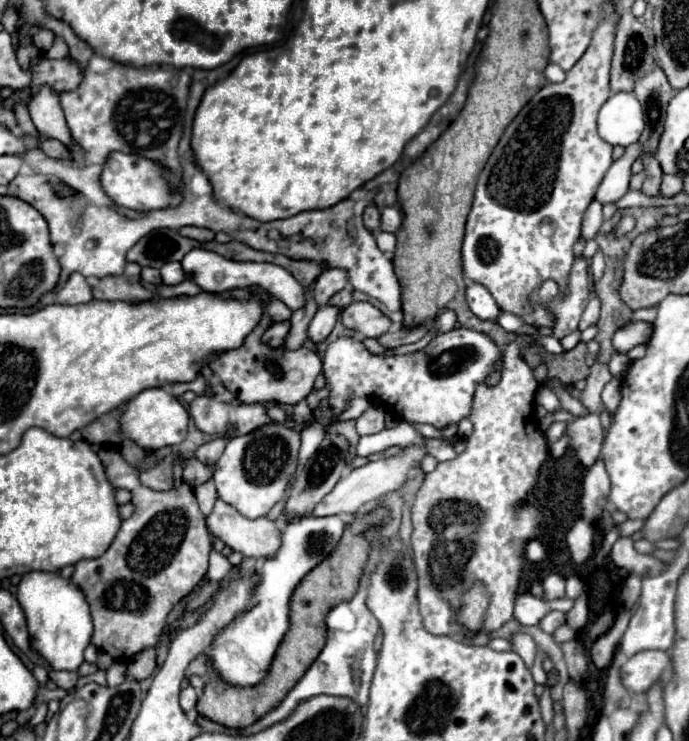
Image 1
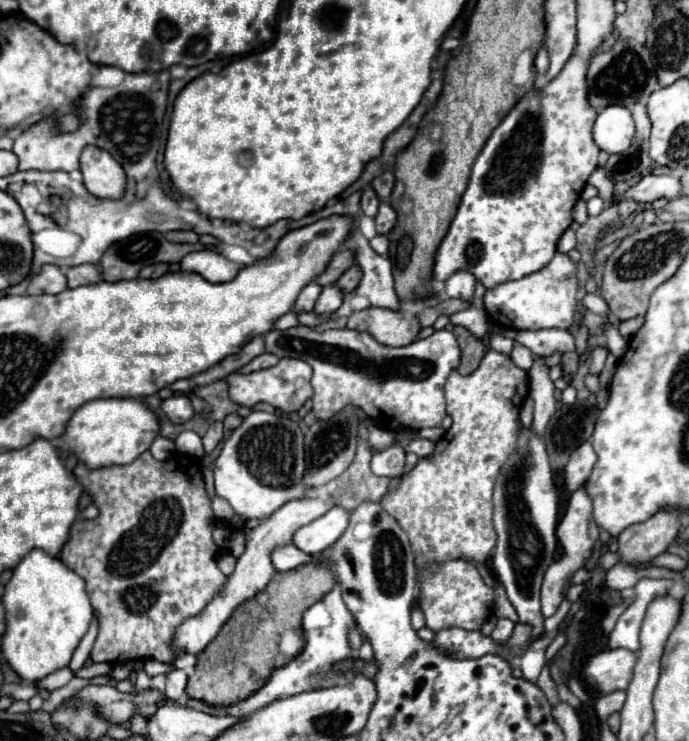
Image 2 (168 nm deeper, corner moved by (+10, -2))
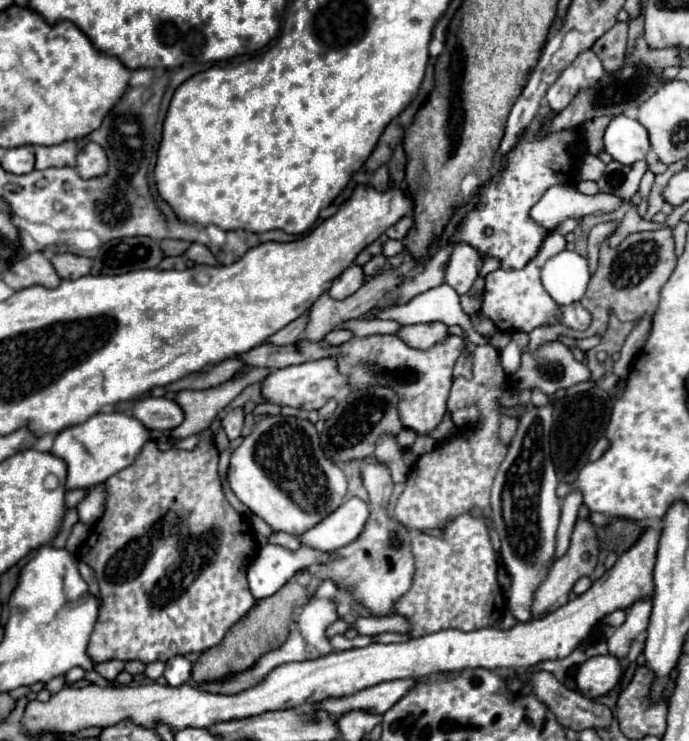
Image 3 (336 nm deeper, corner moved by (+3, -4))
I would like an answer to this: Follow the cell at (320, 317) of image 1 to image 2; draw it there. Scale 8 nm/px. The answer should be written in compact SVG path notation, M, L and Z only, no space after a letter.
M327 285L327 287L323 287L313 311L321 313L321 315L335 313L341 307L341 301L343 301L343 293L335 285Z

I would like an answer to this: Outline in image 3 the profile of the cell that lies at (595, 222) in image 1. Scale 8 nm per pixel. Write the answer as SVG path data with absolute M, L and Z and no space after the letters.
M558 183L544 191L540 201L530 209L530 217L546 231L554 231L566 219L580 219L588 213L608 213L620 205L622 199L616 195L598 193L588 197L570 183Z

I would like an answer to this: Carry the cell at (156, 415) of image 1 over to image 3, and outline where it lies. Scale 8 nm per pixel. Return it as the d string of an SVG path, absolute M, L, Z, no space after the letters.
M118 411L96 413L88 421L60 431L54 439L54 447L50 449L50 453L60 457L68 465L68 479L66 479L68 491L90 489L98 483L104 483L108 477L116 475L128 465L132 465L148 439L150 439L148 429L132 415Z

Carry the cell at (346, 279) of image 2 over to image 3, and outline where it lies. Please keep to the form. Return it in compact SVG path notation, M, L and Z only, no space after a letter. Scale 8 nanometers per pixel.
M376 255L376 257L372 257L372 259L364 265L364 273L366 273L368 277L372 277L372 275L376 275L378 271L382 271L386 265L388 265L388 259L386 259L384 255Z

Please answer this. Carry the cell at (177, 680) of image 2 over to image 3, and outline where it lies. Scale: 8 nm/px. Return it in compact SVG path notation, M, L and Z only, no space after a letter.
M176 655L176 657L172 657L172 659L168 659L168 661L166 661L164 677L166 677L168 685L178 687L178 685L182 685L182 683L190 681L190 677L192 677L192 675L190 675L190 671L192 671L190 661L188 661L186 657L182 657L182 655Z

